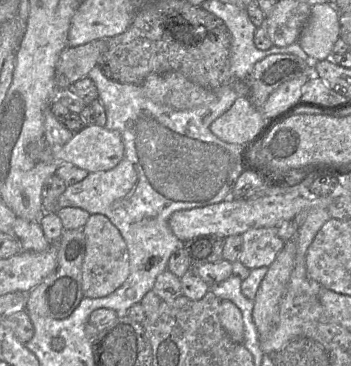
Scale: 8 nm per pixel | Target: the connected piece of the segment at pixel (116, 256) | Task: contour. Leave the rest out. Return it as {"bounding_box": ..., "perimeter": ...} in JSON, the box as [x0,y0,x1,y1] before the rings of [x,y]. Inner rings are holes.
{"bounding_box":[82,214,130,298],"perimeter":[[[93,214],[83,227],[86,239],[82,263],[82,293],[87,298],[102,298],[110,295],[127,280],[130,271],[127,244],[118,228],[102,214]]]}

